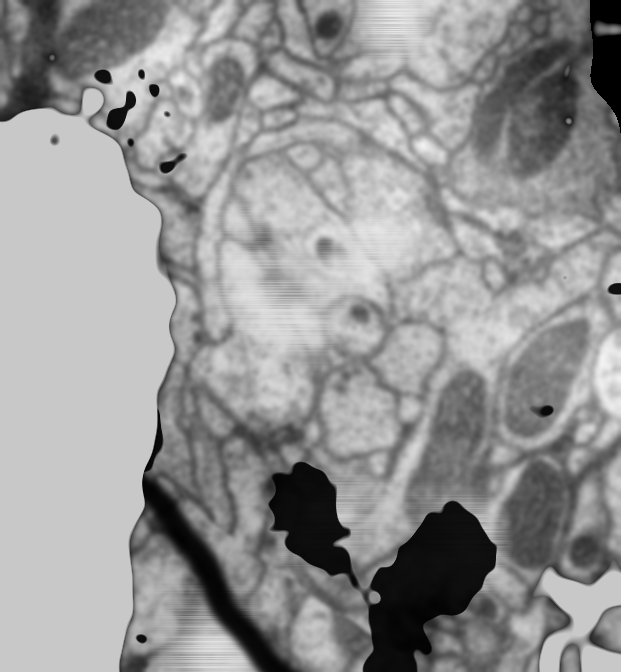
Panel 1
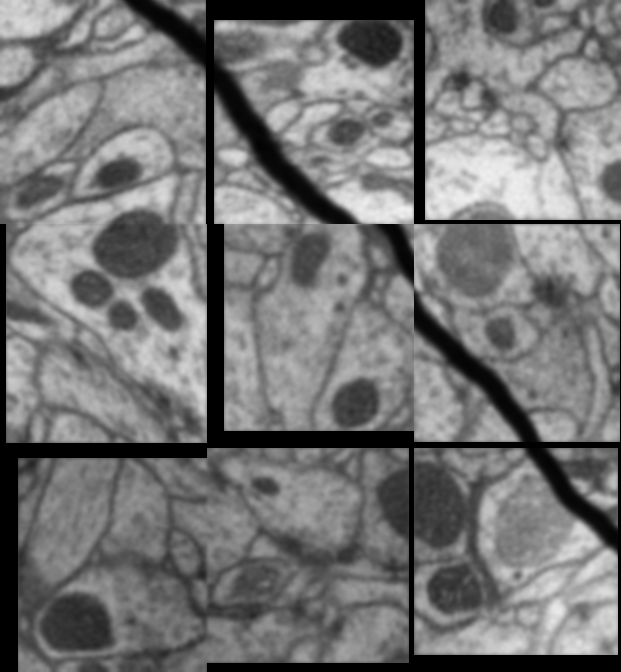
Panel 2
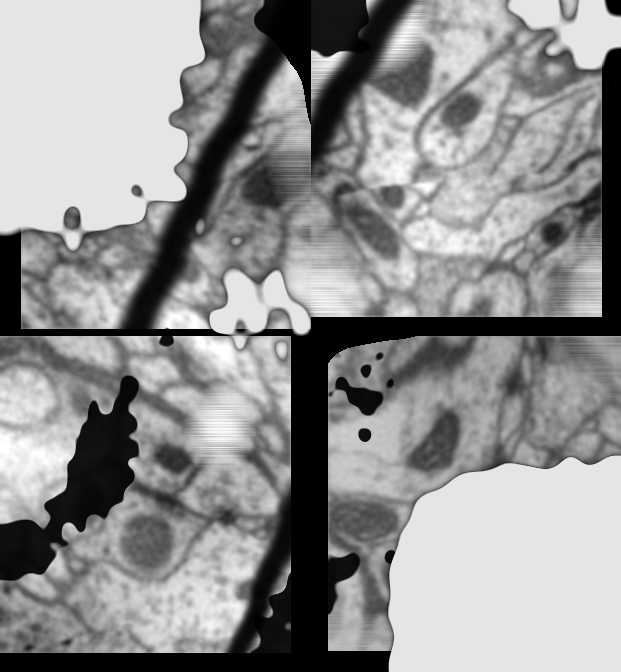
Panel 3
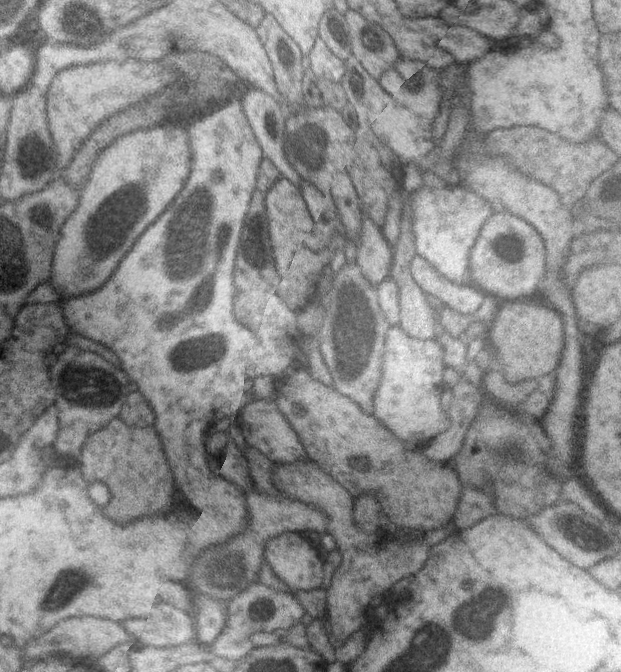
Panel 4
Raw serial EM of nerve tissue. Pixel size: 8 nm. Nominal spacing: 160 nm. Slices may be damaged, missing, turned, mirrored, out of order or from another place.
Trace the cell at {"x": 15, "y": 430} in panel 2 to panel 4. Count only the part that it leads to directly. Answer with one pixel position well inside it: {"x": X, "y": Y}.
{"x": 22, "y": 475}

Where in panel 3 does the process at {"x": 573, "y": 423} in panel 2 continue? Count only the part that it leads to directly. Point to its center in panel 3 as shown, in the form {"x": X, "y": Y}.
{"x": 22, "y": 394}

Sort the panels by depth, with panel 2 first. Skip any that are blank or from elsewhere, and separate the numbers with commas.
2, 3, 4, 1

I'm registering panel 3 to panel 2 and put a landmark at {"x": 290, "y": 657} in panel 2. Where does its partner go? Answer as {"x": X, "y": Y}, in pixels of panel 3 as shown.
{"x": 511, "y": 402}

